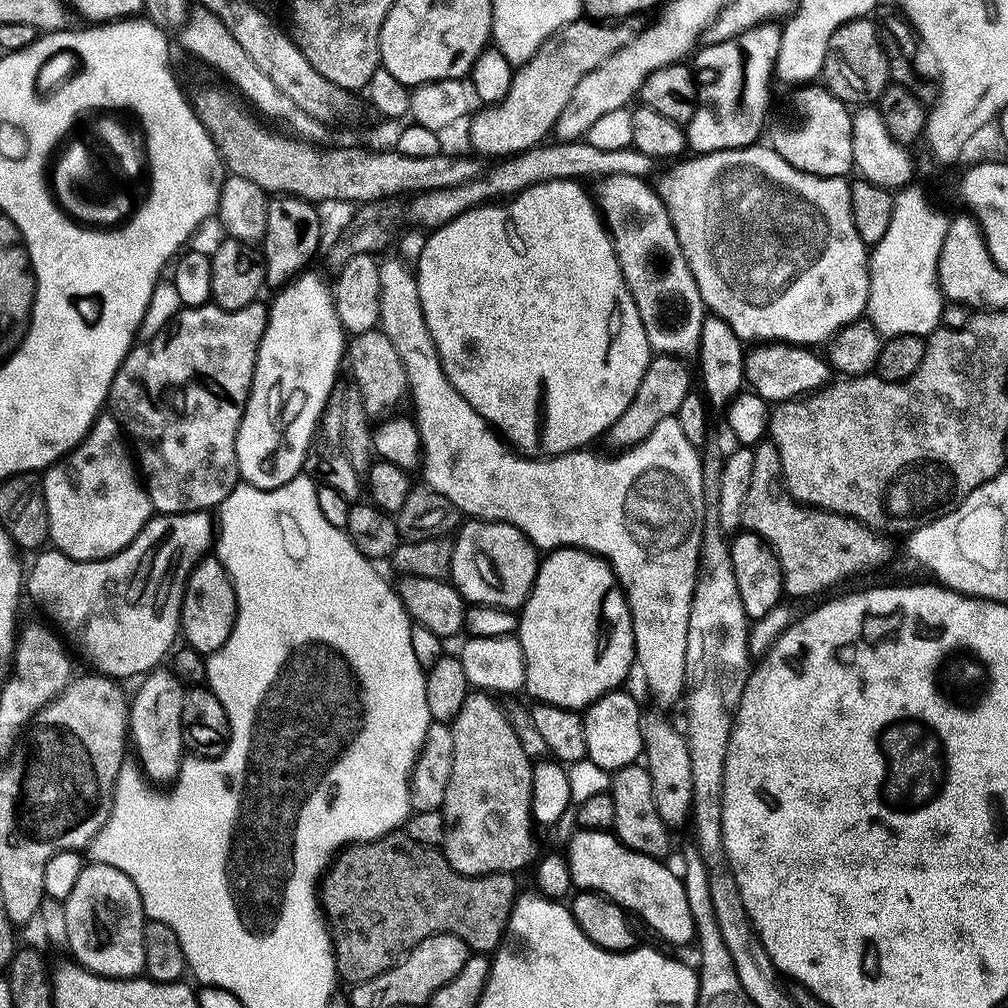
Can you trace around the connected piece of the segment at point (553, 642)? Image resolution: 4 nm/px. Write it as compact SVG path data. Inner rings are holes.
M556 548L549 556L543 557L540 565L540 573L536 579L534 590L530 598L518 616L518 639L527 664L527 695L533 696L533 701L541 704L553 704L559 708L570 708L573 710L587 710L601 700L603 696L610 692L617 691L620 684L631 672L634 672L636 664L636 643L634 642L634 622L632 621L632 611L628 605L628 598L624 594L624 589L620 587L619 580L616 579L614 570L608 565L608 561L600 556L595 556L592 552L584 552L581 548Z

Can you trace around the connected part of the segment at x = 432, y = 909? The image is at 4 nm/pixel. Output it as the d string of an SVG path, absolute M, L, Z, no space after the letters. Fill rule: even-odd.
M404 830L394 831L380 840L371 840L369 844L354 844L343 849L322 880L322 908L330 925L337 973L343 979L345 976L352 986L373 980L402 963L414 946L422 946L426 938L438 934L465 938L468 931L472 931L480 944L488 944L491 940L493 945L503 944L518 899L516 880L515 875L504 874L499 878L466 882L466 877L450 866L441 849L414 842Z

